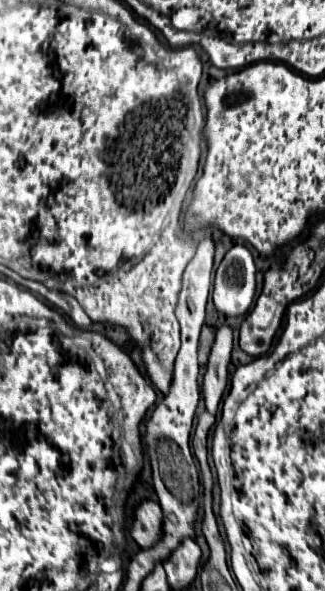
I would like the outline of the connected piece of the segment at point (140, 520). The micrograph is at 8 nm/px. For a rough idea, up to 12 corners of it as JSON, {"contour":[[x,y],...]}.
{"contour":[[153,501],[135,509],[131,537],[151,549],[163,537],[163,513]]}

